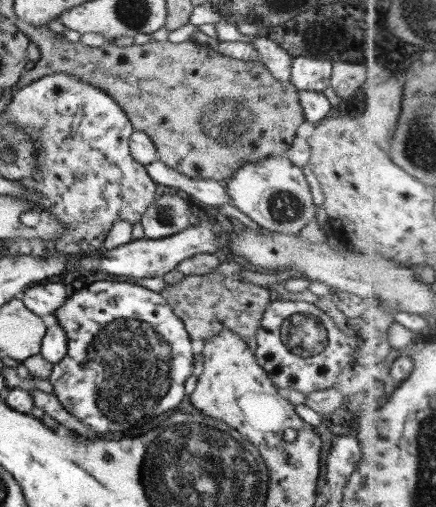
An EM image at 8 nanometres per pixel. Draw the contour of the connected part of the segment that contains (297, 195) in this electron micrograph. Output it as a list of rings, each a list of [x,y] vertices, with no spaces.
[[[285,156],[263,158],[247,163],[226,180],[231,206],[239,208],[264,230],[298,234],[316,219],[317,206],[313,203],[309,184],[302,168],[291,163]]]

